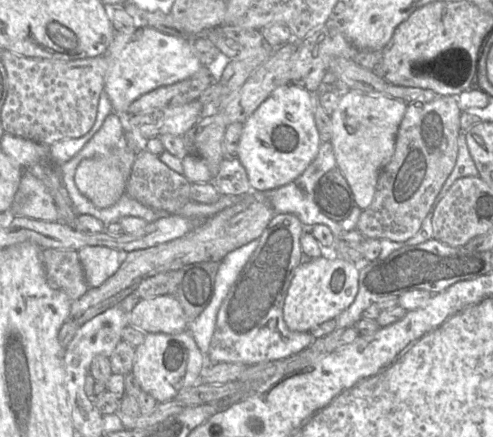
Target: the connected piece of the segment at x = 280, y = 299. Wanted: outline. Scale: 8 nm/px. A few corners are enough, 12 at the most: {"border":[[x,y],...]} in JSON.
{"border":[[276,213],[223,300],[211,363],[308,348],[284,302],[304,224]]}

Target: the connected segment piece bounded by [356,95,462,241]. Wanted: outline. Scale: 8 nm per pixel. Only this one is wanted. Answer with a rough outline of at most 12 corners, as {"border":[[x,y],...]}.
{"border":[[457,95],[408,103],[357,231],[408,240],[455,166]]}

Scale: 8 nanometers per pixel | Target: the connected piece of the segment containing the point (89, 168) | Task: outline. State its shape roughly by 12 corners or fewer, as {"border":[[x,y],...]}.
{"border":[[121,149],[82,160],[76,187],[96,207],[126,193]]}

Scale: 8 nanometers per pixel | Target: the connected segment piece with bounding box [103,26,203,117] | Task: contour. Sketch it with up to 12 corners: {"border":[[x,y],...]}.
{"border":[[116,32],[104,92],[126,115],[143,94],[203,66],[187,38]]}

